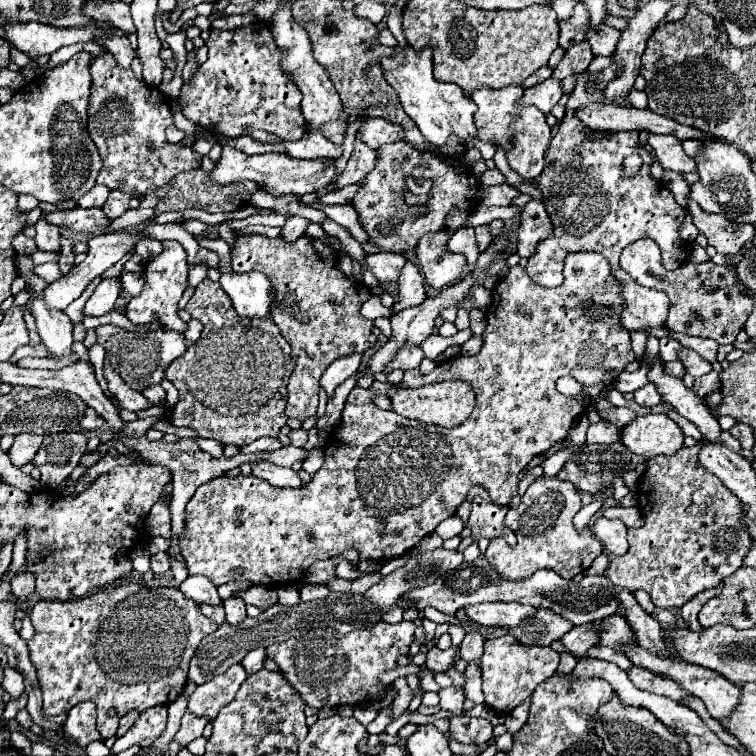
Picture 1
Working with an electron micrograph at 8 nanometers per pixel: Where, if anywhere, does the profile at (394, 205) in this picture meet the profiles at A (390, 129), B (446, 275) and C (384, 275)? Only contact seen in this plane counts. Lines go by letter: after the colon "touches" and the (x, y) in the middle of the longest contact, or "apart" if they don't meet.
A: touches (389, 143)
B: touches (427, 233)
C: touches (392, 251)

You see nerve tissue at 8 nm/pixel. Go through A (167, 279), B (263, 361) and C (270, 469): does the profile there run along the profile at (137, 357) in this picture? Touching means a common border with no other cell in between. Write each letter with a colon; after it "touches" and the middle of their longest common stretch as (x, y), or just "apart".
A: touches (171, 328)
B: touches (173, 360)
C: apart

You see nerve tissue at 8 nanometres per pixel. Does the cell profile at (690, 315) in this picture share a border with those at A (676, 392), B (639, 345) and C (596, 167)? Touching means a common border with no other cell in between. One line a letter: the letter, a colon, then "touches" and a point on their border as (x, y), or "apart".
A: apart
B: apart
C: touches (661, 264)

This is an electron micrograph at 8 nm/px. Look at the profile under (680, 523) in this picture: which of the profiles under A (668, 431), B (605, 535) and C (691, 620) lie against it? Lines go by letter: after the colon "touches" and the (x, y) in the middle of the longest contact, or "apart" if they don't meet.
A: touches (665, 454)
B: touches (626, 550)
C: touches (699, 593)

